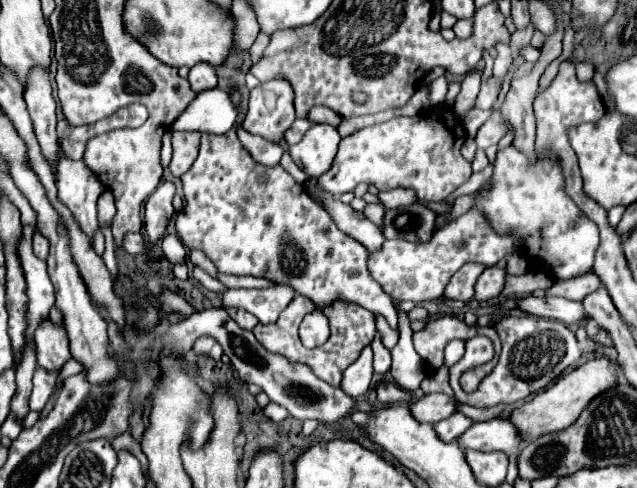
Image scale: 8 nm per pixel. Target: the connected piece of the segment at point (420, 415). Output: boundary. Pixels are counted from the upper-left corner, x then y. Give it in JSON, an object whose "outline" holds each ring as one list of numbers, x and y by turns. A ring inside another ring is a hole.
{"outline":[[426,394,410,404,408,410,412,412,412,416,416,416,416,420,434,424,456,412,456,400,444,394]]}

